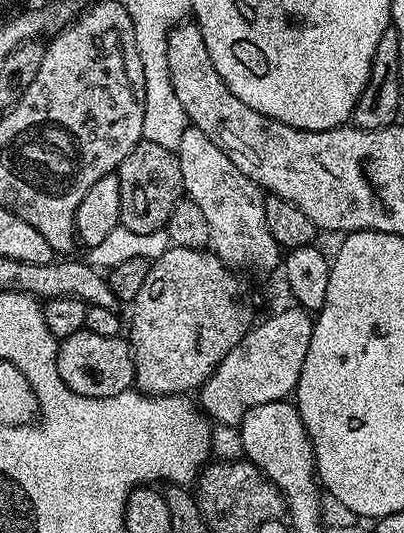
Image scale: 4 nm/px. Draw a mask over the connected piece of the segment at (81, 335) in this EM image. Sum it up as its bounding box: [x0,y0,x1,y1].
[57,329,135,397]

